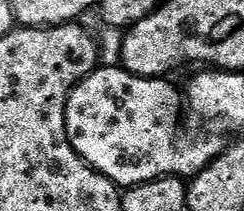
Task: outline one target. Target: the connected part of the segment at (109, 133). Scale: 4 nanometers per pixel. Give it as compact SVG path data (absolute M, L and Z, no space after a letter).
M120 65L101 66L80 80L68 95L64 112L68 140L71 141L72 148L99 175L104 175L121 189L136 187L149 179L162 179L166 175L188 181L206 169L225 149L226 140L220 135L187 135L186 132L179 131L182 95L181 92L179 95L175 85L167 83L168 81L164 77L135 75Z

